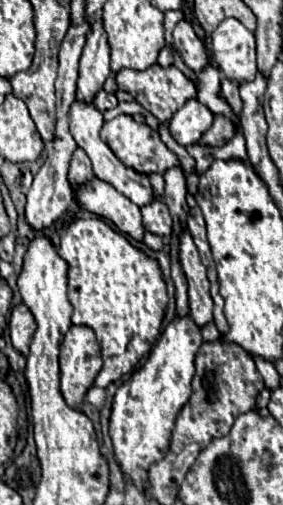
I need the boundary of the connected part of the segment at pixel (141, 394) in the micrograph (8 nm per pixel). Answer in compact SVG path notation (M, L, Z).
M189 314L177 316L167 324L161 338L155 342L147 362L115 392L109 422L115 458L123 474L141 488L145 488L149 482L149 466L165 456L175 418L191 396L191 380L195 374L193 360L201 342L201 328L195 324L195 320Z

